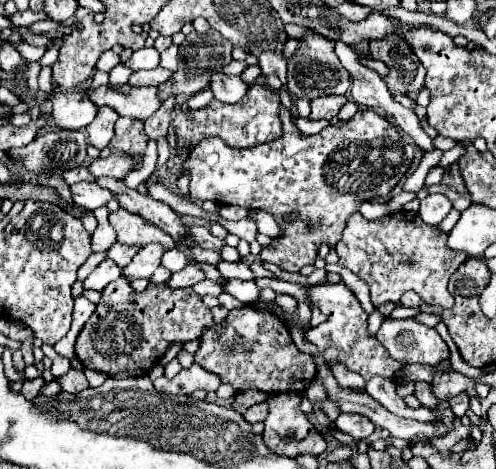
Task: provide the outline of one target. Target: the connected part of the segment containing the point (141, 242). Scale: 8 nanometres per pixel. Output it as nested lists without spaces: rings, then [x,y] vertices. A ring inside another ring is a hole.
[[[118,209],[116,213],[110,213],[110,225],[116,231],[116,239],[124,245],[142,249],[148,243],[158,243],[164,247],[164,251],[174,249],[174,241],[170,239],[170,235],[162,233],[162,229],[158,229],[156,225],[144,221],[142,217],[126,209]]]

